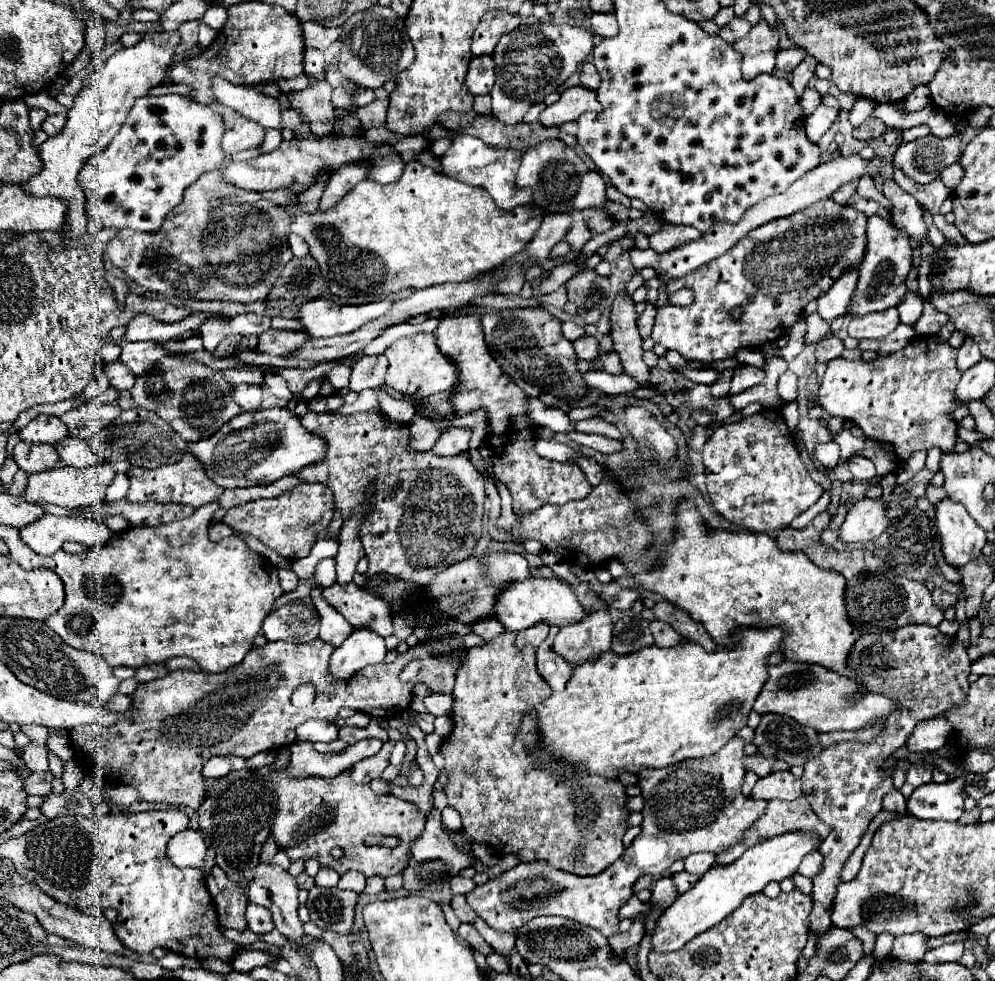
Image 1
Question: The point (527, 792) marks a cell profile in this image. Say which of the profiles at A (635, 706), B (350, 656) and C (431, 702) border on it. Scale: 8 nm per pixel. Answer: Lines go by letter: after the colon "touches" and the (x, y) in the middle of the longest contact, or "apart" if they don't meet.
A: touches (558, 759)
B: apart
C: touches (453, 703)

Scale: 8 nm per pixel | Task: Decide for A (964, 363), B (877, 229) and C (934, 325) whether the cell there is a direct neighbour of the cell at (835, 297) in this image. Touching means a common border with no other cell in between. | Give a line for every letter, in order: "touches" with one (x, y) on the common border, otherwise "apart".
A: apart
B: touches (854, 290)
C: apart

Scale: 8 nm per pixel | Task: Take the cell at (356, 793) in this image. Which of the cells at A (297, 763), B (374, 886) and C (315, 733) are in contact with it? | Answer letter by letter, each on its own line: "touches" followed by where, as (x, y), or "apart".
A: touches (314, 775)
B: touches (376, 875)
C: apart

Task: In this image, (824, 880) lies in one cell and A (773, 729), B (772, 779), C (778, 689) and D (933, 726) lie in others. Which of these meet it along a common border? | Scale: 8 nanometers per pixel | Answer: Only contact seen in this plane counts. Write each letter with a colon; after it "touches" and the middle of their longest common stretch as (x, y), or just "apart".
A: touches (814, 757)
B: touches (802, 785)
C: touches (886, 698)
D: touches (918, 723)

